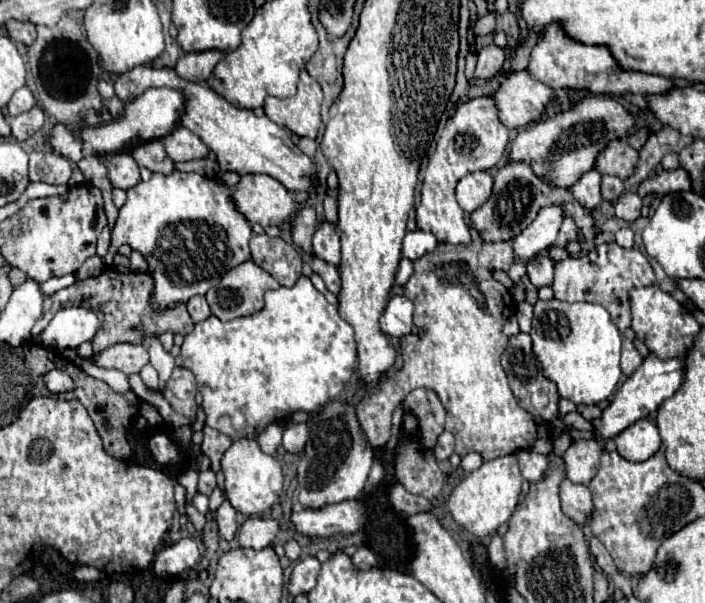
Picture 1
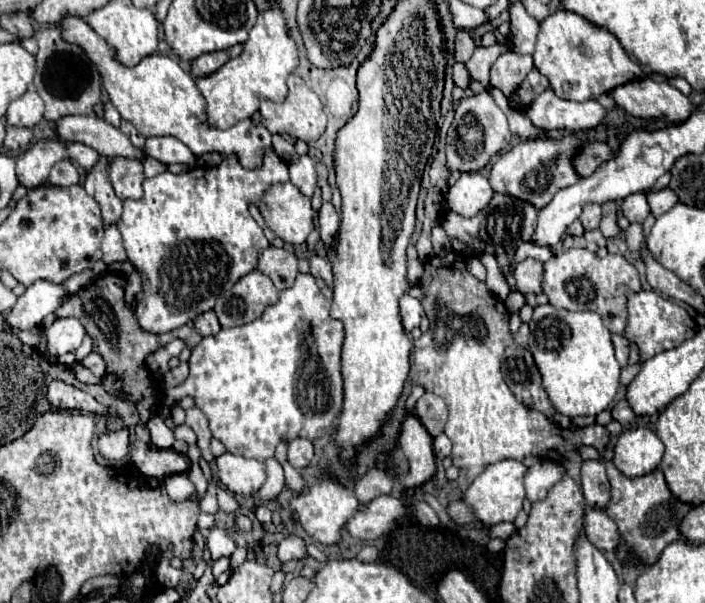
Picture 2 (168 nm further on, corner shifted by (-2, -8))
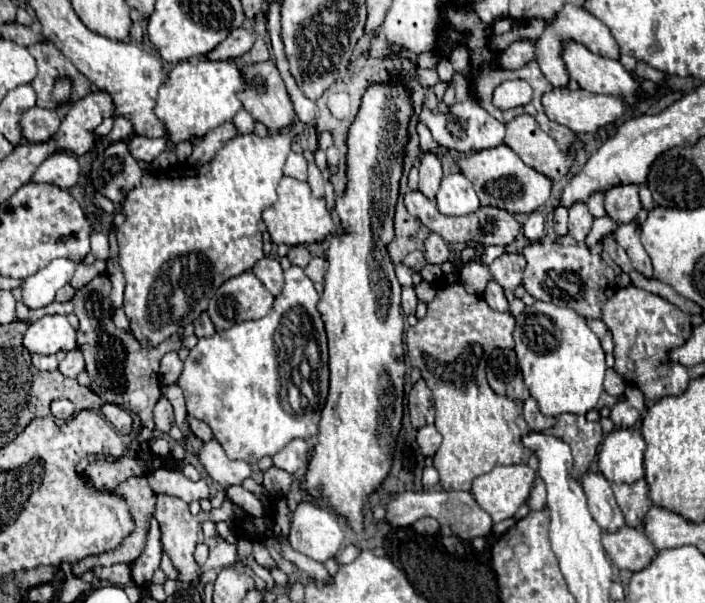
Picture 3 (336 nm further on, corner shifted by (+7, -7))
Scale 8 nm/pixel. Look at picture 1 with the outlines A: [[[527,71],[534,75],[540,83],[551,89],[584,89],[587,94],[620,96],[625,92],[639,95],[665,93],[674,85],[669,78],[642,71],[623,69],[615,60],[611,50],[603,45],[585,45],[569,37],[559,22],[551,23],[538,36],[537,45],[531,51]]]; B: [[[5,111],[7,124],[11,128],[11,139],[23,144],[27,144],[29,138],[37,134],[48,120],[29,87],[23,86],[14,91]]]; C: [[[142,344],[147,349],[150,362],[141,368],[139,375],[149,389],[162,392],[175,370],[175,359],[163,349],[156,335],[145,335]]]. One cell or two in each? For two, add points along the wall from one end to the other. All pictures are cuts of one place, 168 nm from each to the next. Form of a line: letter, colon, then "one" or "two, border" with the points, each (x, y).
A: one
B: two, border (38, 105), (20, 114), (10, 115), (6, 113)
C: two, border (150, 361), (150, 364), (157, 373), (158, 389)

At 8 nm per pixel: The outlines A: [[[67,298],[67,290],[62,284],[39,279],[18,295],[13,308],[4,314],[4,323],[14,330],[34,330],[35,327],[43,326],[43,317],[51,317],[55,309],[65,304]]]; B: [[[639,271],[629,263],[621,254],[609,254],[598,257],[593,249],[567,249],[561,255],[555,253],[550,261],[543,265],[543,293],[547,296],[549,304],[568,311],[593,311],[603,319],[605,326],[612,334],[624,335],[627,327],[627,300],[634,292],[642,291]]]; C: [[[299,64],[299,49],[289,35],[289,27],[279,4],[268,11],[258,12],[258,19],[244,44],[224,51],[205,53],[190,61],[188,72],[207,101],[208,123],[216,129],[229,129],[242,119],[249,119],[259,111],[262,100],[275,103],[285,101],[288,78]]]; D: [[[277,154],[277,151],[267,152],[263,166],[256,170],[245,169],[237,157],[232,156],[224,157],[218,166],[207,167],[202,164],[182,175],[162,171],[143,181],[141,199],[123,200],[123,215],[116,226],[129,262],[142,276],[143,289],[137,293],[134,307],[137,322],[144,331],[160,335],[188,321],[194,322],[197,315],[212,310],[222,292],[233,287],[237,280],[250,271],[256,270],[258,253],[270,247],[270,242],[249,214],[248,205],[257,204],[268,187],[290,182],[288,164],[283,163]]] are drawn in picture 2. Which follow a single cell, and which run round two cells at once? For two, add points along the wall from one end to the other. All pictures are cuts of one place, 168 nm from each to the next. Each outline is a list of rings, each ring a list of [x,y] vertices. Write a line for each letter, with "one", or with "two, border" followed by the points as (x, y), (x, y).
A: one
B: one
C: two, border (243, 44), (240, 53), (230, 58), (212, 73), (206, 76), (199, 76), (196, 80)
D: one

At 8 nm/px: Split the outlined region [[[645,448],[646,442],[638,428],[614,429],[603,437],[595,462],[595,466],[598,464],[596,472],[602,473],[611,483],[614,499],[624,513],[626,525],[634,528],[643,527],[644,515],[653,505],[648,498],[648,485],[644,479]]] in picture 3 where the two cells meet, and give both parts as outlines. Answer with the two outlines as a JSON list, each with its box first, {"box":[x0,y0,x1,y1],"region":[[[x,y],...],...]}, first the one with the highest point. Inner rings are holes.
[{"box":[595,428,646,484],"region":[[[638,428],[614,429],[603,437],[595,470],[610,483],[634,484],[644,479],[645,448],[646,442]]]},{"box":[611,479,653,528],"region":[[[640,479],[634,484],[611,483],[611,487],[614,499],[624,513],[626,525],[642,528],[644,515],[653,505],[648,498],[646,479]]]}]

